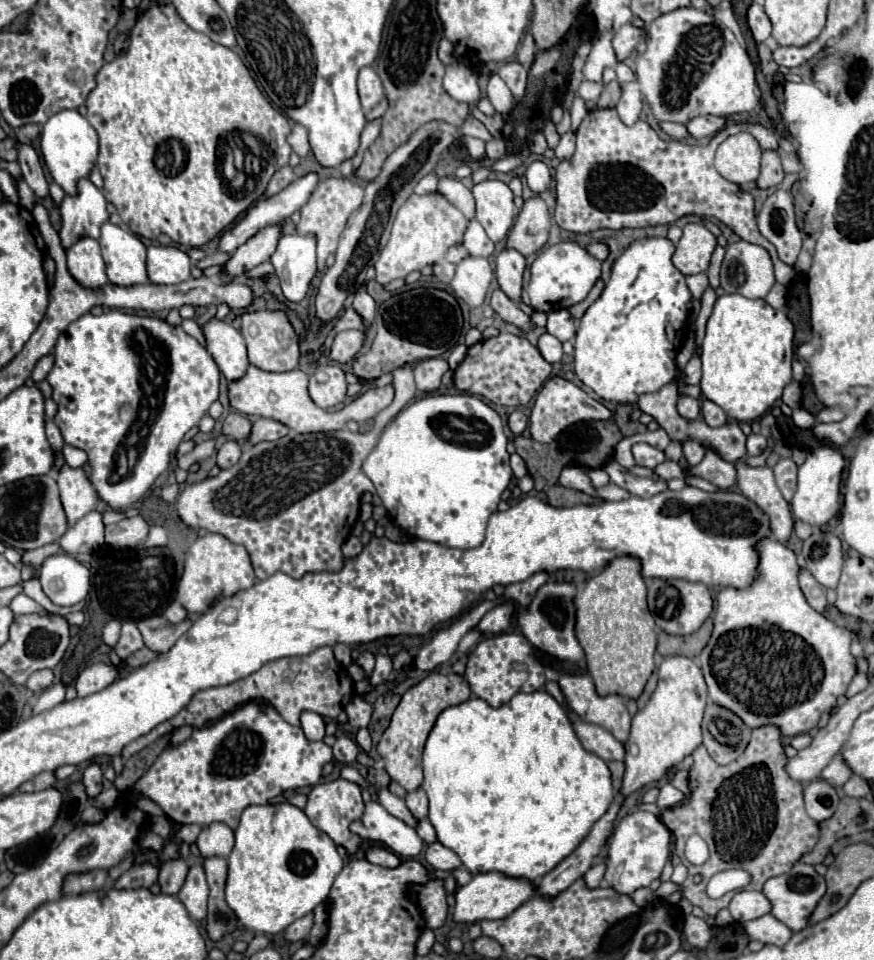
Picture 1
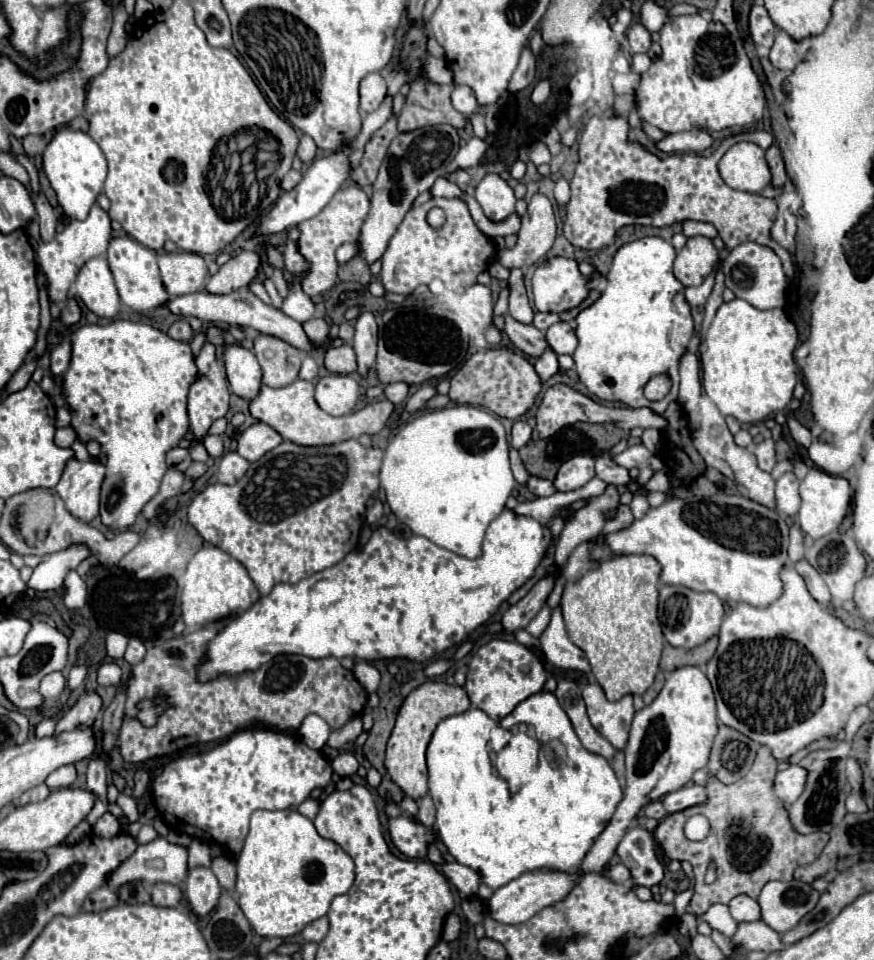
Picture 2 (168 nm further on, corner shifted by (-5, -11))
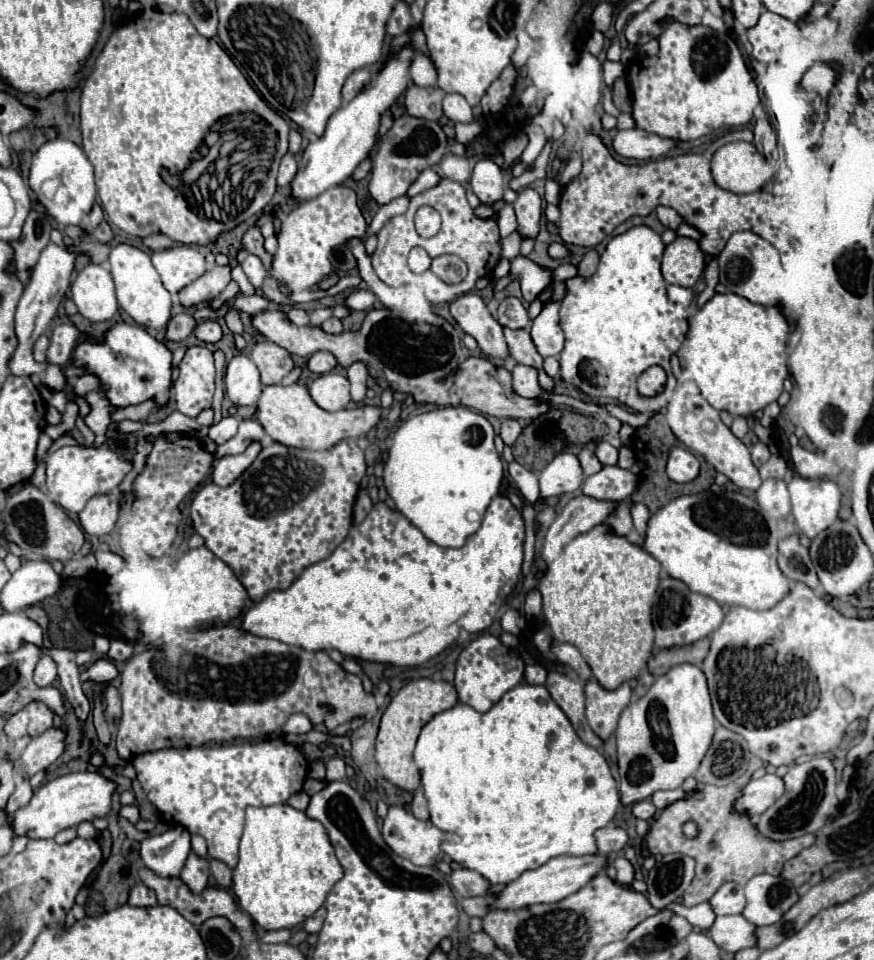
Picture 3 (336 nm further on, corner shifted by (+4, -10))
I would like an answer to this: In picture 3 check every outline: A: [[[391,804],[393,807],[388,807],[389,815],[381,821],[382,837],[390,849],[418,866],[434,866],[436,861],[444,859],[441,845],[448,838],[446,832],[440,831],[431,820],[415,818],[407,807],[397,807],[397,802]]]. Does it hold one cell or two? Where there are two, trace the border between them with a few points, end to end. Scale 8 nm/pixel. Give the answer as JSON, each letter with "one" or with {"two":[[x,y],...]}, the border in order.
{"A":"one"}

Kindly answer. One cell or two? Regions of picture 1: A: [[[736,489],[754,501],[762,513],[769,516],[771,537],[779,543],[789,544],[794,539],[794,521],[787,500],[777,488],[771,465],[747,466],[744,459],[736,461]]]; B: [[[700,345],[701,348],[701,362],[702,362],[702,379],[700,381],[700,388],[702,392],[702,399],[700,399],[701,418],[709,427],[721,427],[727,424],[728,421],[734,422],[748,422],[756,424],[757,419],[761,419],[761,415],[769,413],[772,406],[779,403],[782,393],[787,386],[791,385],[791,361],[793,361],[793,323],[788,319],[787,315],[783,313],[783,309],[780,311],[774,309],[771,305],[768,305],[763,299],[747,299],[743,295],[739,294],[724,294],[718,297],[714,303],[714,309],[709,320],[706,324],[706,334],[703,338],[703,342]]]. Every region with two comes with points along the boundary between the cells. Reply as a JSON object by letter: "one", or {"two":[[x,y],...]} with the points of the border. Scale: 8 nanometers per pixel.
{"A":"one","B":{"two":[[703,397],[712,400],[729,420]]}}

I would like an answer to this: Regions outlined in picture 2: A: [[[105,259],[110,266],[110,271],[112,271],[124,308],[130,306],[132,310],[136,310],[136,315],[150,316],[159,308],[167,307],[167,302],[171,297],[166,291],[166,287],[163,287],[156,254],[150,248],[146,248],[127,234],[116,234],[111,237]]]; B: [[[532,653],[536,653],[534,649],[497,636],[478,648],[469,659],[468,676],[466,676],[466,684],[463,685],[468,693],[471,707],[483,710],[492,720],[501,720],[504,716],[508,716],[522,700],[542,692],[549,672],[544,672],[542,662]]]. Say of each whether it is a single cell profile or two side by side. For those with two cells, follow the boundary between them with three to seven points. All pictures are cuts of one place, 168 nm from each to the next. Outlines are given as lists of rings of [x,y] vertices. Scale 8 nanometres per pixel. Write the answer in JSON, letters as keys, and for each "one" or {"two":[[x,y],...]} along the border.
{"A":"one","B":"one"}

